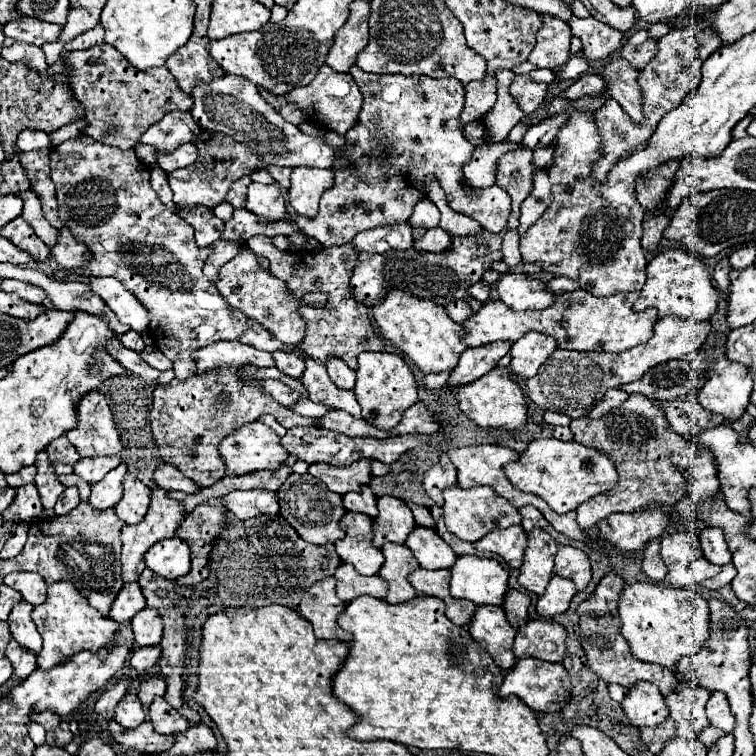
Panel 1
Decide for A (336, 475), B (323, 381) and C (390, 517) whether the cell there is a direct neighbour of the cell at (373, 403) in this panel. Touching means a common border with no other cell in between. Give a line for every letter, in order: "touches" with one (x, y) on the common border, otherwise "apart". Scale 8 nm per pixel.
A: apart
B: touches (358, 402)
C: apart

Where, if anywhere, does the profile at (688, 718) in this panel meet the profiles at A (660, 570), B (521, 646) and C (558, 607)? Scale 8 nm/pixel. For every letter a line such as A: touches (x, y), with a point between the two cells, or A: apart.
A: apart
B: apart
C: apart

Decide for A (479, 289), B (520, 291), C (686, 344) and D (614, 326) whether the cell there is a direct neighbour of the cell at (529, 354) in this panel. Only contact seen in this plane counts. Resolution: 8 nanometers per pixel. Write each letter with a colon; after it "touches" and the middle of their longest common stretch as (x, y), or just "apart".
A: apart
B: apart
C: touches (541, 365)
D: touches (541, 333)

